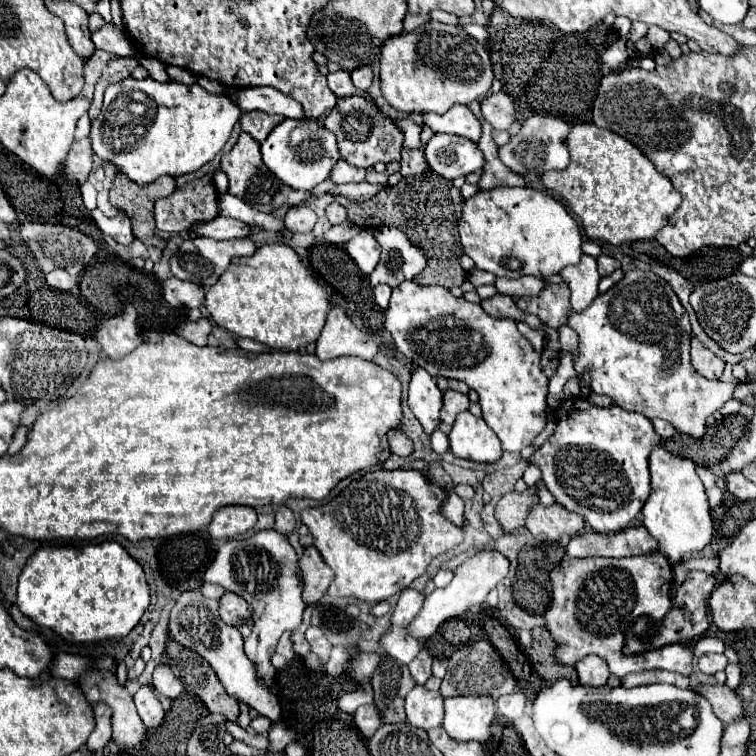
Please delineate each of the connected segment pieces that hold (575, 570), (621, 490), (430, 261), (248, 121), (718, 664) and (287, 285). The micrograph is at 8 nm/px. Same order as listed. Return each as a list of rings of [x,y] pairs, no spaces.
[[[656,551],[642,557],[606,559],[606,557],[586,557],[574,559],[564,557],[552,571],[552,601],[544,615],[546,629],[556,641],[556,659],[562,665],[574,665],[586,655],[602,657],[610,673],[624,677],[636,671],[666,669],[682,675],[692,673],[694,655],[692,649],[674,643],[648,653],[624,655],[624,631],[640,615],[666,615],[670,611],[670,589],[674,583],[672,565],[668,559]]]
[[[566,399],[556,411],[556,431],[528,463],[540,467],[542,483],[562,507],[580,513],[594,531],[614,533],[632,523],[650,495],[648,457],[654,445],[660,445],[660,437],[642,413],[624,411],[616,405],[590,405],[584,411]]]
[[[428,169],[424,175],[400,179],[398,185],[386,187],[376,197],[362,203],[354,203],[342,195],[332,195],[332,199],[346,207],[348,219],[362,229],[378,229],[382,225],[388,225],[398,227],[406,233],[410,243],[414,243],[414,247],[418,247],[426,255],[426,269],[422,271],[422,275],[414,277],[414,283],[440,285],[446,289],[460,287],[464,283],[466,271],[460,265],[462,247],[458,237],[464,199],[460,195],[460,189],[456,189],[452,181],[446,181],[444,177]]]
[[[246,111],[242,113],[240,117],[240,125],[246,133],[250,133],[258,143],[262,143],[268,133],[278,125],[282,123],[282,115],[268,115],[268,113],[262,113],[262,111]]]
[[[722,653],[704,655],[704,657],[700,657],[700,661],[698,661],[700,671],[702,671],[702,673],[708,673],[708,675],[714,675],[716,671],[722,671],[726,665],[728,665],[728,659],[726,659]]]
[[[266,243],[258,247],[252,257],[234,259],[234,263],[222,273],[222,279],[218,279],[218,283],[206,293],[206,309],[218,327],[230,331],[234,337],[254,339],[272,349],[286,351],[296,351],[318,339],[328,315],[328,305],[328,295],[316,281],[313,271],[302,265],[294,249],[284,243]]]

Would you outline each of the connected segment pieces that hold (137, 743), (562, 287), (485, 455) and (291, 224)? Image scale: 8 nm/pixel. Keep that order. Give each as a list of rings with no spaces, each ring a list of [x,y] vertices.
[[[90,671],[78,683],[92,705],[106,703],[112,709],[112,741],[118,749],[130,751],[142,747],[148,729],[136,713],[132,695],[116,681],[116,675],[108,671],[108,679],[104,679],[100,671]]]
[[[548,283],[538,297],[522,297],[516,301],[516,305],[522,311],[528,313],[536,313],[540,317],[540,321],[544,321],[550,329],[558,331],[560,327],[566,325],[566,319],[570,315],[570,289],[566,287],[566,283]]]
[[[470,411],[458,415],[448,439],[456,457],[492,463],[502,455],[500,439],[496,433],[486,425],[482,417],[474,417]]]
[[[306,205],[290,209],[284,219],[286,229],[290,229],[292,233],[310,233],[314,229],[314,223],[316,223],[316,213]]]

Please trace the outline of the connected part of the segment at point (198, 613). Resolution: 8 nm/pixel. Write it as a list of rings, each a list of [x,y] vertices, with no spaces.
[[[198,591],[182,593],[176,605],[172,607],[170,621],[168,621],[168,635],[176,643],[182,643],[182,647],[192,649],[194,653],[202,655],[210,663],[210,667],[216,671],[228,695],[234,695],[240,703],[250,705],[260,715],[266,715],[272,721],[280,717],[278,699],[268,691],[266,683],[262,683],[262,679],[258,677],[258,667],[254,667],[250,657],[244,653],[244,641],[242,641],[240,631],[234,627],[228,627],[220,619],[218,601],[206,599]]]

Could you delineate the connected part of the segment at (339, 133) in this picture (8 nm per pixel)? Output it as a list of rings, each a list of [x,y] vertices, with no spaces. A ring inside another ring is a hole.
[[[360,95],[340,99],[338,105],[326,115],[324,127],[336,135],[340,157],[346,159],[346,163],[350,163],[354,167],[370,169],[378,161],[382,161],[382,163],[400,161],[400,149],[402,149],[402,141],[404,141],[402,131],[398,131],[388,117],[384,117],[374,105],[370,105]],[[350,151],[354,151],[354,155],[348,155]]]

